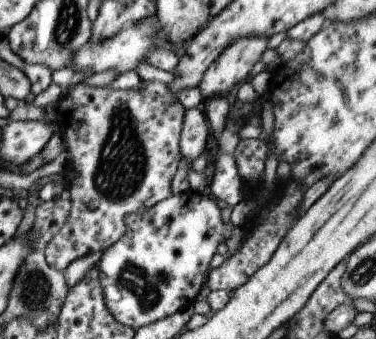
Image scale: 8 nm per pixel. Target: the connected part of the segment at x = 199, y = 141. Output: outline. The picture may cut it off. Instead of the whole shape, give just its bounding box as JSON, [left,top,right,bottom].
[180,107,210,165]

